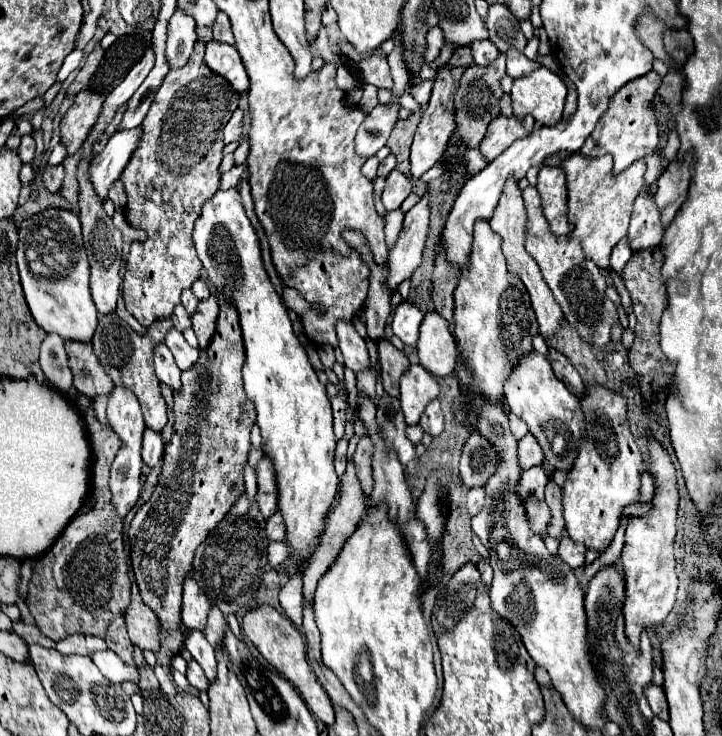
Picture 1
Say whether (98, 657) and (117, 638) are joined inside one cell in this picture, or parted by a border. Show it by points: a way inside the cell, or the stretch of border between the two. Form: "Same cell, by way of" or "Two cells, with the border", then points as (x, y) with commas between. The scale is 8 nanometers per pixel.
Two cells, with the border (107, 649), (111, 649), (113, 652), (115, 652), (115, 654), (117, 654), (117, 656), (121, 658), (121, 660), (125, 661), (125, 664), (137, 667)

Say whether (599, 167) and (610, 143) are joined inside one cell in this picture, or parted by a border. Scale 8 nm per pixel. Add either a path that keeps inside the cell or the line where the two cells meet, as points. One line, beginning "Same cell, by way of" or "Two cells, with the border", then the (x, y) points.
Two cells, with the border (578, 153), (590, 158), (611, 155), (614, 160), (611, 174), (614, 177), (620, 175), (621, 172), (624, 172), (630, 166)

